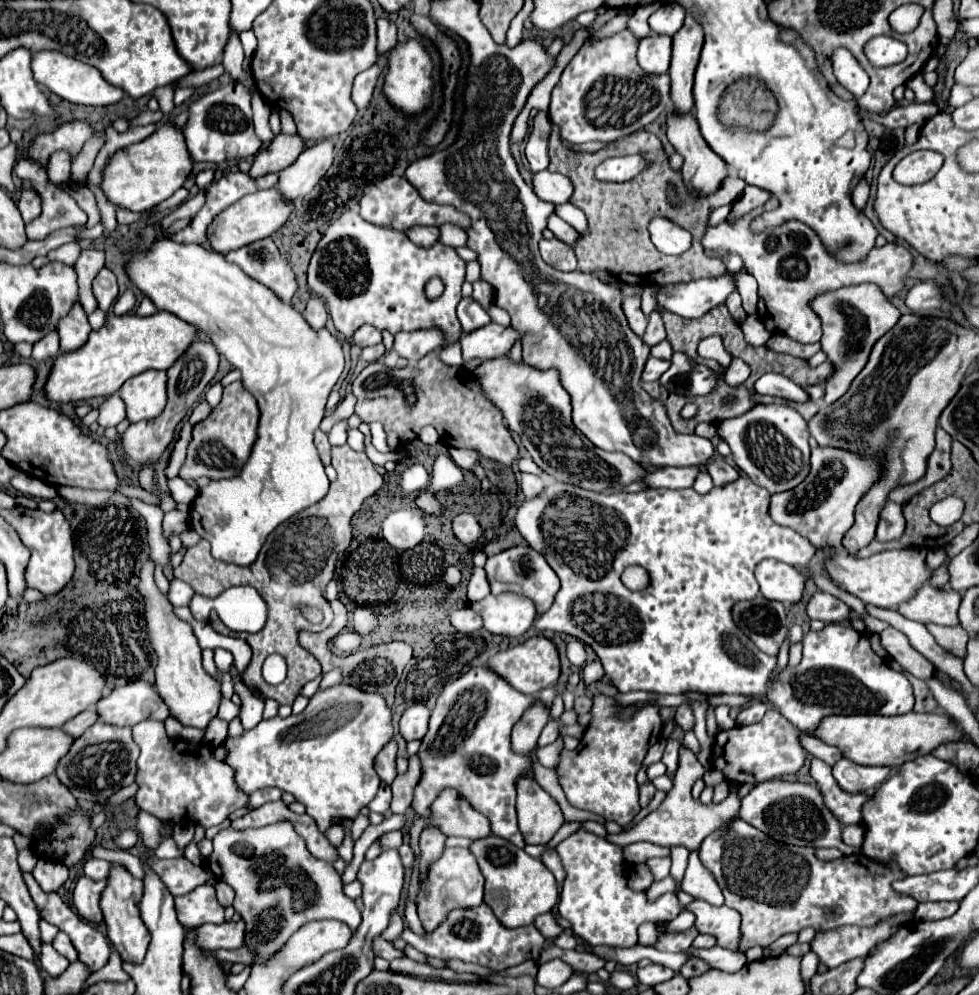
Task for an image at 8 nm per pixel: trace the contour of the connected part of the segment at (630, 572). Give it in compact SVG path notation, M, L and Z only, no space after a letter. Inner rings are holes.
M628 566L622 574L622 582L630 590L642 590L646 588L646 584L650 584L650 578L642 566Z

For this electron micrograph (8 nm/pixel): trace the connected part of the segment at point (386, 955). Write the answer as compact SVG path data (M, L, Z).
M384 938L378 940L378 944L374 944L374 952L376 952L376 956L380 956L380 958L384 958L388 962L392 962L394 958L404 958L404 952L396 950L392 946L392 942L386 942Z

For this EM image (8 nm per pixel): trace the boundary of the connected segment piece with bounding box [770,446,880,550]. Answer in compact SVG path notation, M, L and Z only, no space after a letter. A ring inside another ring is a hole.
M822 446L812 450L810 460L812 468L802 484L798 484L794 490L772 494L770 516L780 526L792 528L800 536L808 538L816 550L826 550L832 548L832 544L842 544L842 536L854 522L854 506L870 488L872 480L880 476L880 460Z

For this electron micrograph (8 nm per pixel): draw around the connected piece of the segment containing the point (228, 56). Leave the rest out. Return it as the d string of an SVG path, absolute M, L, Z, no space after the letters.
M230 36L228 40L228 46L224 50L224 58L222 58L222 66L226 68L226 72L232 76L234 80L240 82L246 87L253 85L251 71L245 71L243 69L244 51L242 44L240 44L240 38L238 36Z

